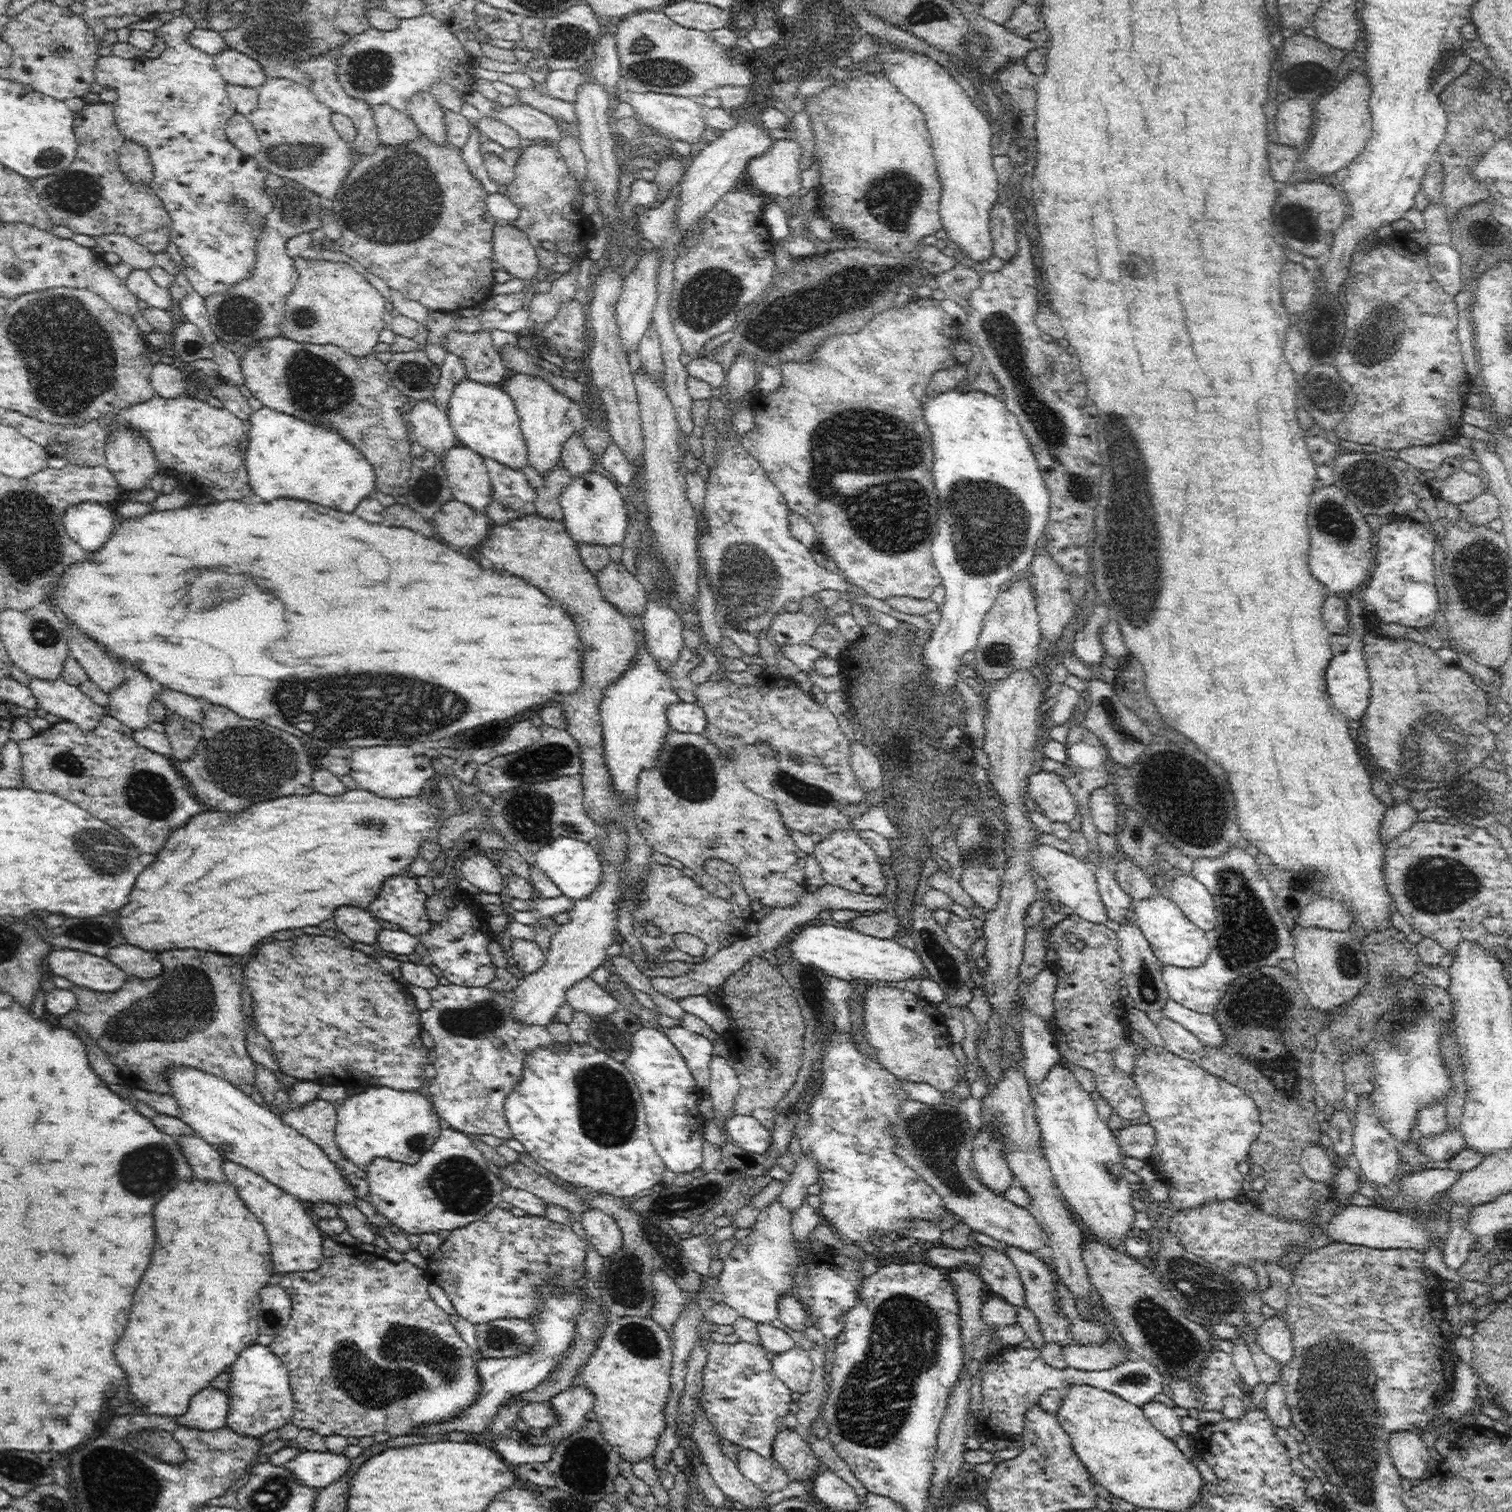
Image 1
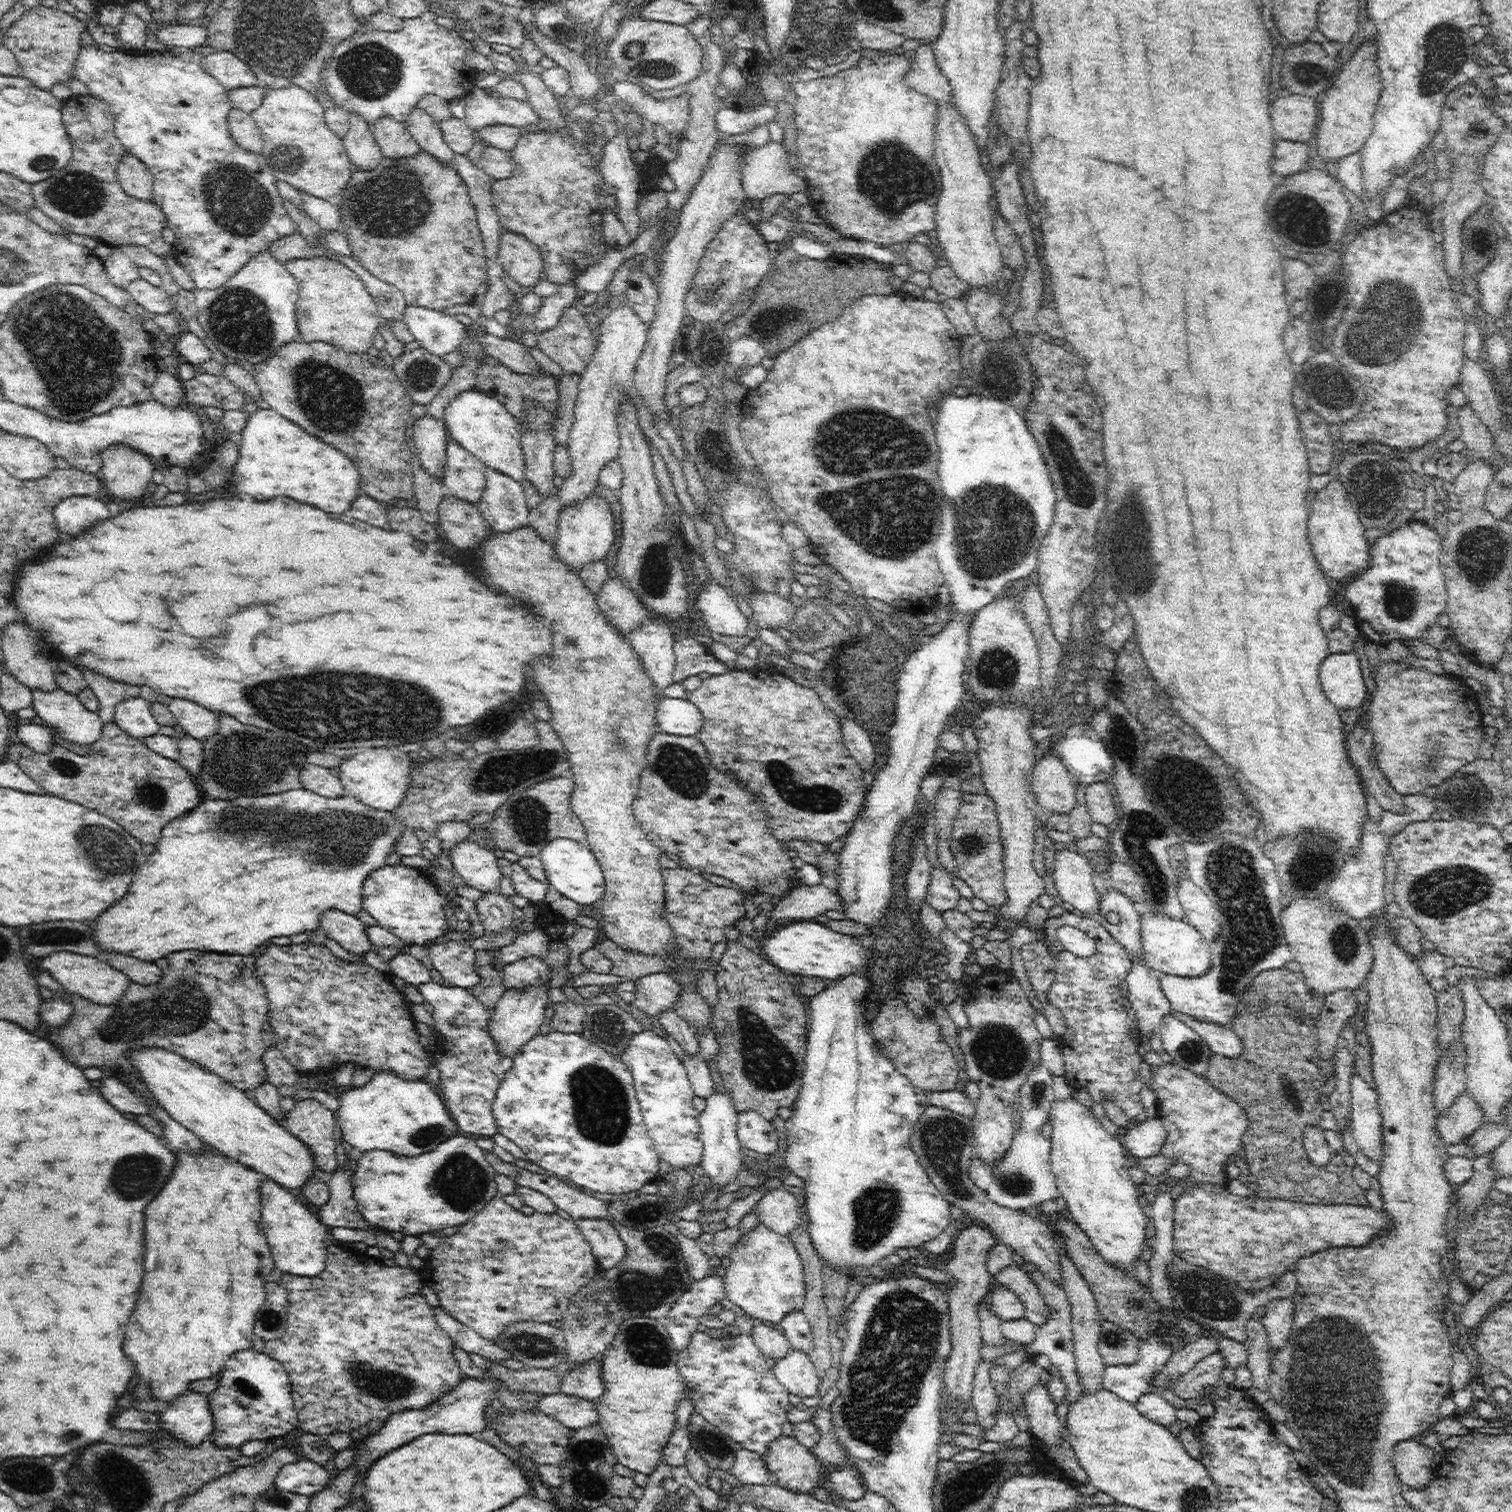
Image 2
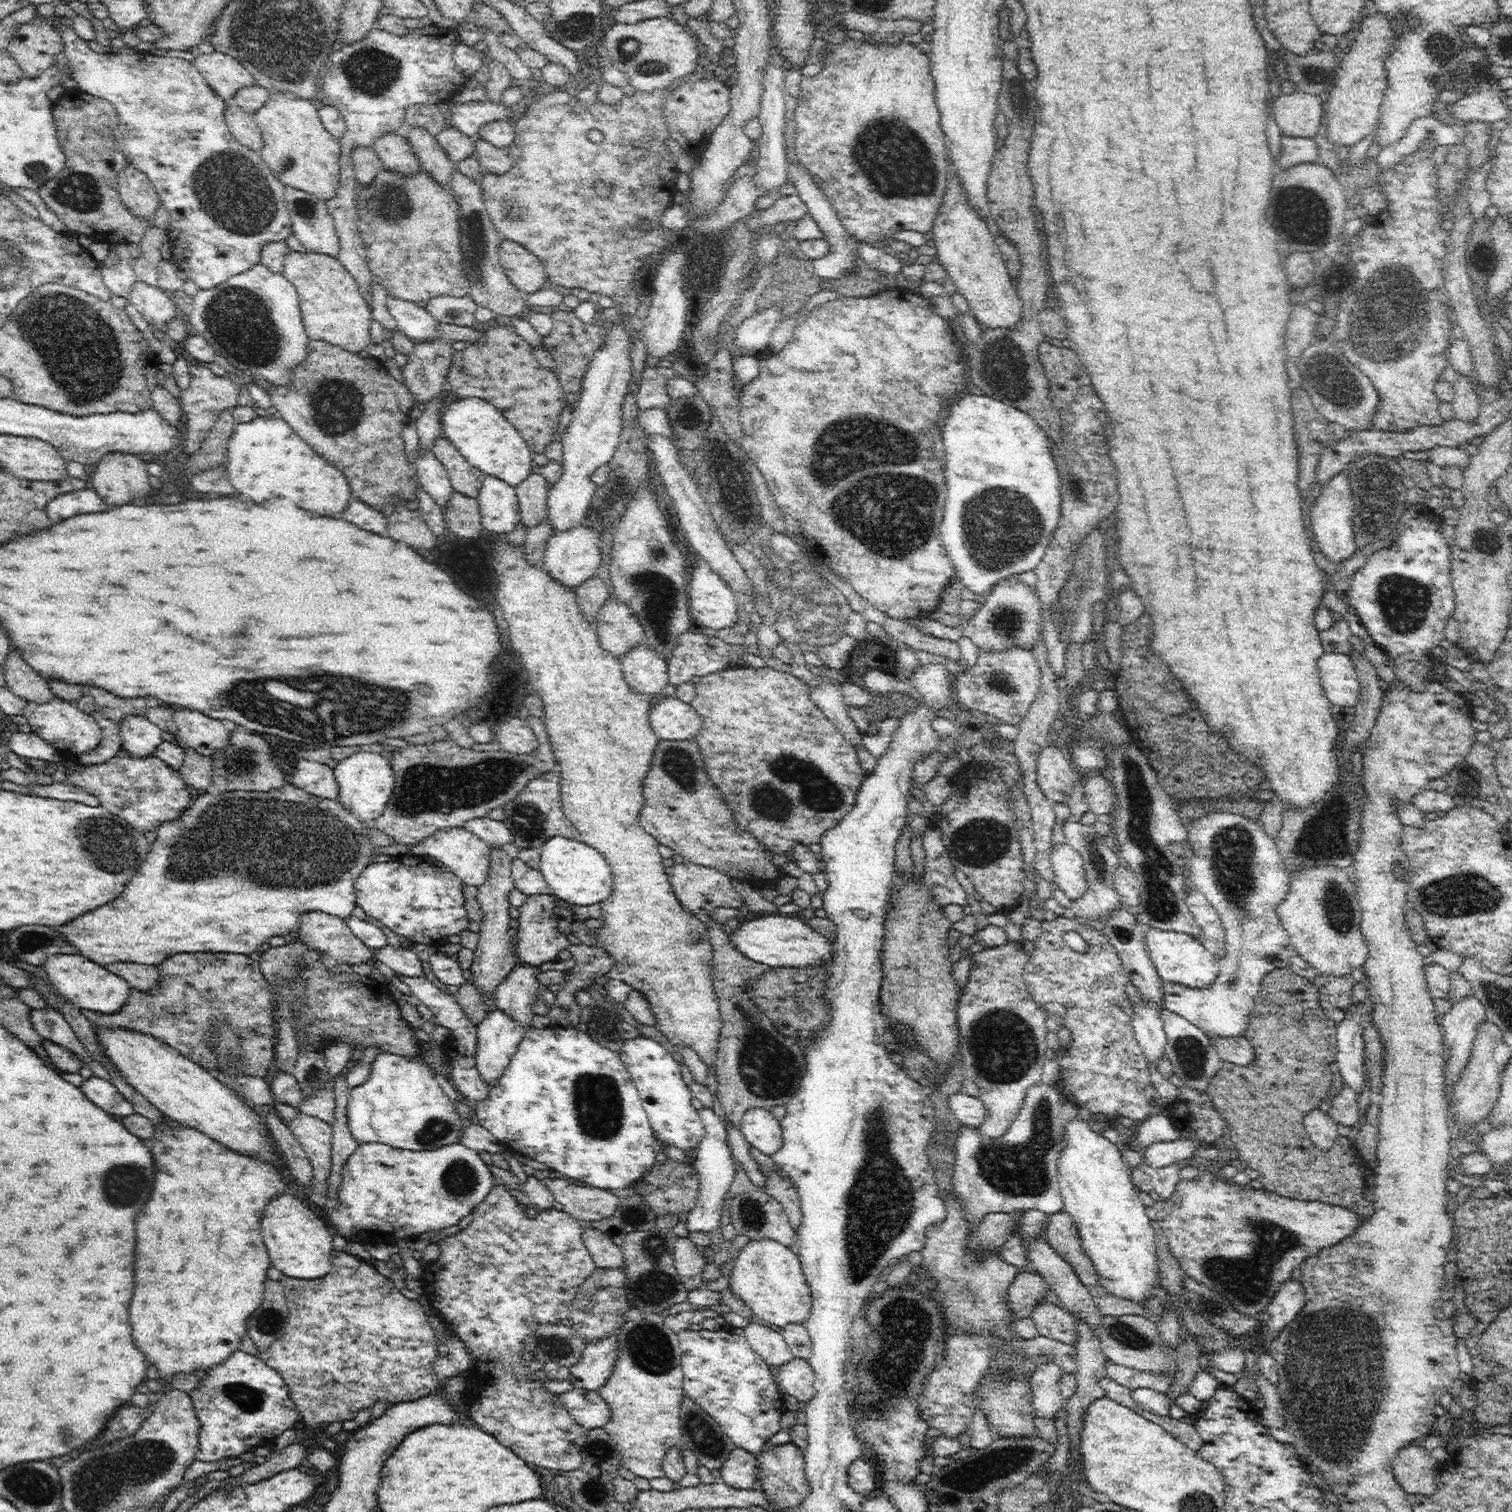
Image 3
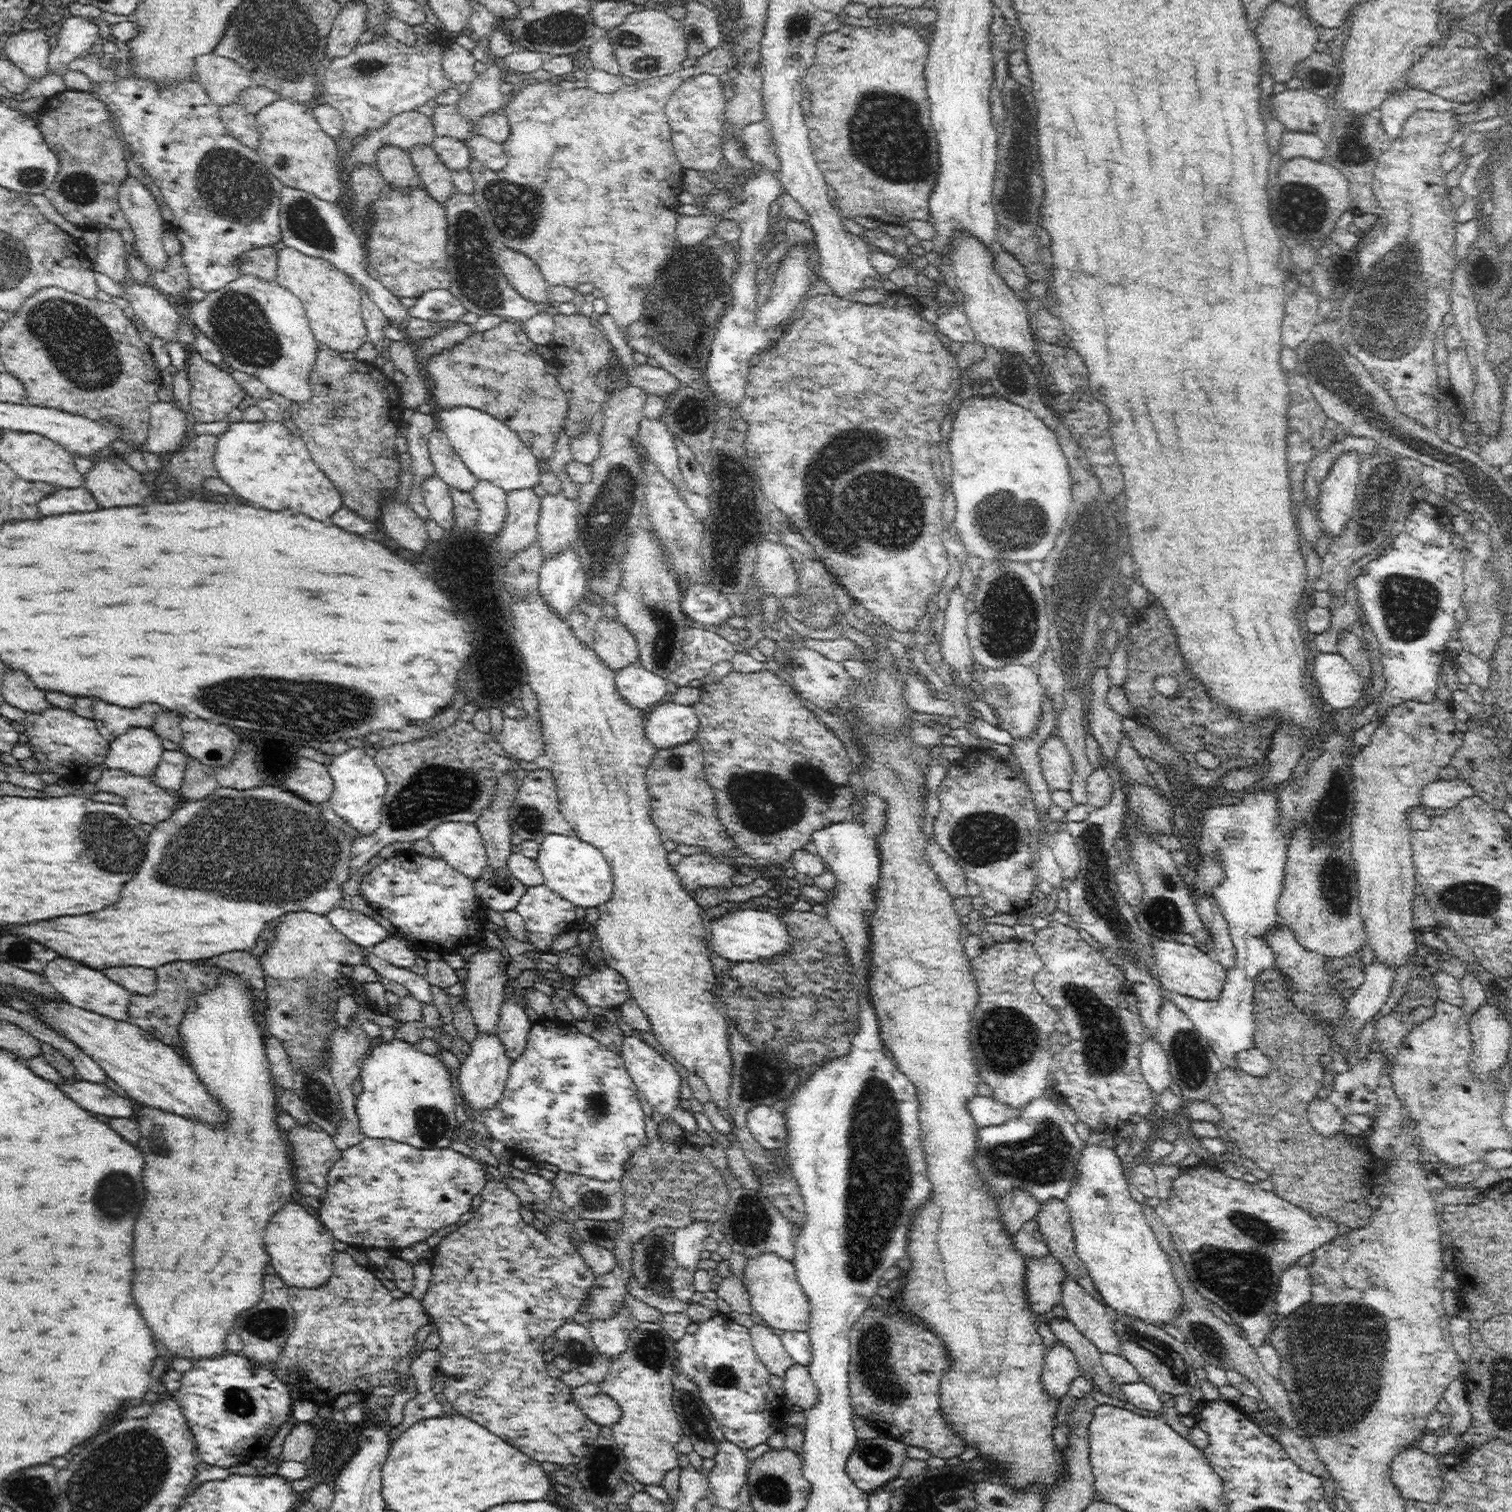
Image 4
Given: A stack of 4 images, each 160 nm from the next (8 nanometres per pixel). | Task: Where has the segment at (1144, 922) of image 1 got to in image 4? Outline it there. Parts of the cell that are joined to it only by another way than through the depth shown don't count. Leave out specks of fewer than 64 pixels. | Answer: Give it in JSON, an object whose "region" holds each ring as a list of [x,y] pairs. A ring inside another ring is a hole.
{"region":[[[1152,940],[1152,945],[1155,974],[1165,993],[1199,1001],[1215,1001],[1222,996],[1229,972],[1211,953],[1172,941]]]}

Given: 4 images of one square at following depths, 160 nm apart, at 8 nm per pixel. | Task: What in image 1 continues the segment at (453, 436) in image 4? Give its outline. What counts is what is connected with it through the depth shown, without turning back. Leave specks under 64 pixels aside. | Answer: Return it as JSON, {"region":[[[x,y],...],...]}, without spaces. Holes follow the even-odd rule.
{"region":[[[465,378],[452,392],[446,411],[455,438],[462,441],[466,447],[511,469],[522,469],[528,464],[519,416],[512,397],[504,387]]]}

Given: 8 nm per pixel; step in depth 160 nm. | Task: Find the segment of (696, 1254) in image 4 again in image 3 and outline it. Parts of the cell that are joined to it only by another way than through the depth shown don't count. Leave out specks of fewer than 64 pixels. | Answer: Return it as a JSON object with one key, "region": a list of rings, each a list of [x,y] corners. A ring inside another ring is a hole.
{"region":[[[710,1109],[699,1110],[702,1121],[704,1121],[706,1136],[699,1144],[697,1159],[692,1162],[697,1168],[701,1178],[701,1201],[697,1207],[694,1207],[684,1219],[688,1239],[696,1233],[710,1233],[712,1230],[719,1228],[721,1205],[723,1197],[727,1194],[730,1184],[735,1175],[735,1164],[729,1148],[726,1146],[726,1129],[723,1121],[718,1115]]]}

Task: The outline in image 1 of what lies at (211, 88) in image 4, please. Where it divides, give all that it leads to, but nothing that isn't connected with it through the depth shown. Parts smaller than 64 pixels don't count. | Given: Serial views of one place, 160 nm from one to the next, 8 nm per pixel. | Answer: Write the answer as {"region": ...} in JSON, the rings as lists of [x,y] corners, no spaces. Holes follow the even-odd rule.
{"region":[[[226,48],[218,55],[212,55],[216,71],[227,84],[258,90],[268,80],[262,66],[234,49]]]}

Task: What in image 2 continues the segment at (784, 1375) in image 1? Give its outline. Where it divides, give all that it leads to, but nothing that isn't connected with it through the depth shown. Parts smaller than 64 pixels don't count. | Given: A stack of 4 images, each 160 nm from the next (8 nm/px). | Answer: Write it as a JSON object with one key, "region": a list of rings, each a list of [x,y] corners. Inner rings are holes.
{"region":[[[791,1348],[784,1358],[776,1360],[773,1371],[788,1392],[802,1398],[818,1394],[819,1376],[806,1353]]]}

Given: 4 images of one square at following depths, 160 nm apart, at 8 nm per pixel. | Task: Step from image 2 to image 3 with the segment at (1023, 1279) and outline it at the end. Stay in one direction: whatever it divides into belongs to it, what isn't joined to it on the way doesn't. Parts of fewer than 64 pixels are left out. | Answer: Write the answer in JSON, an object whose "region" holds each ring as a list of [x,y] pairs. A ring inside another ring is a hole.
{"region":[[[1046,1301],[1034,1310],[1031,1317],[1040,1335],[1067,1345],[1077,1345],[1079,1341],[1078,1320],[1065,1308]]]}

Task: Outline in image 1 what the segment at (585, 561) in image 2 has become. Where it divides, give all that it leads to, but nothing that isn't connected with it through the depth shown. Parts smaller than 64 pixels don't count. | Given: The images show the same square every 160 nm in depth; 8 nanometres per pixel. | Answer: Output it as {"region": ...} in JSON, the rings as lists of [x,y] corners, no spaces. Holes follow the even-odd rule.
{"region":[[[588,471],[586,474],[573,478],[572,482],[563,488],[559,503],[562,507],[567,533],[578,546],[607,548],[624,541],[628,526],[624,498],[614,481],[601,473]]]}

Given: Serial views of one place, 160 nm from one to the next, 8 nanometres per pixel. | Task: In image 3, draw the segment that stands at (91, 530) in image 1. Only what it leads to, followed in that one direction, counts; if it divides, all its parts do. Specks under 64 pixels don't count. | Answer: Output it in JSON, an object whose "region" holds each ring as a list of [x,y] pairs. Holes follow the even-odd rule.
{"region":[[[94,489],[72,490],[70,492],[58,494],[52,502],[46,504],[46,514],[50,522],[60,522],[64,518],[70,518],[74,514],[88,514],[88,512],[102,512],[108,506],[104,500],[96,494]]]}

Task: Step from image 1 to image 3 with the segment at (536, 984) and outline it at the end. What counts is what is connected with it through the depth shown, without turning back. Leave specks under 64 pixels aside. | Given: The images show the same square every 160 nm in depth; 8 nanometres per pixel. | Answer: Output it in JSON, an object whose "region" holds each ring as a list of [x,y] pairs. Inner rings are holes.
{"region":[[[498,1009],[477,1027],[474,1069],[489,1090],[504,1076],[524,1032]]]}

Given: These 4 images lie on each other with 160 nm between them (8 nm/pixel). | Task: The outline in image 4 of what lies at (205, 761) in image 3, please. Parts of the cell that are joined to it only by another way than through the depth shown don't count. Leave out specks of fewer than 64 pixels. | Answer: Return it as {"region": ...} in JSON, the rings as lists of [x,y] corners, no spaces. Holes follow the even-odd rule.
{"region":[[[190,758],[184,782],[176,796],[180,803],[196,802],[210,796],[218,787],[215,768],[204,766],[198,760]]]}

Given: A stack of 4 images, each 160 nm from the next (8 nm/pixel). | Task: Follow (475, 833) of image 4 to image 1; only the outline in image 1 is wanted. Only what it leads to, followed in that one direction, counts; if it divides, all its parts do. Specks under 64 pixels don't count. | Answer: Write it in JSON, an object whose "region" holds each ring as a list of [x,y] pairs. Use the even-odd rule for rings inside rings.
{"region":[[[473,850],[459,860],[458,872],[482,892],[500,894],[503,886],[499,864],[484,852]]]}

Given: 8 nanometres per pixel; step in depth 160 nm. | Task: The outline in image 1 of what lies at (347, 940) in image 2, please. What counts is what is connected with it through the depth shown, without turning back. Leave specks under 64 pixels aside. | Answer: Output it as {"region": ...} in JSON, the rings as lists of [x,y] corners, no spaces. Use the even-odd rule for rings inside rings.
{"region":[[[342,906],[336,910],[334,921],[337,929],[345,933],[352,942],[363,942],[376,946],[381,927],[368,909],[357,906]]]}

